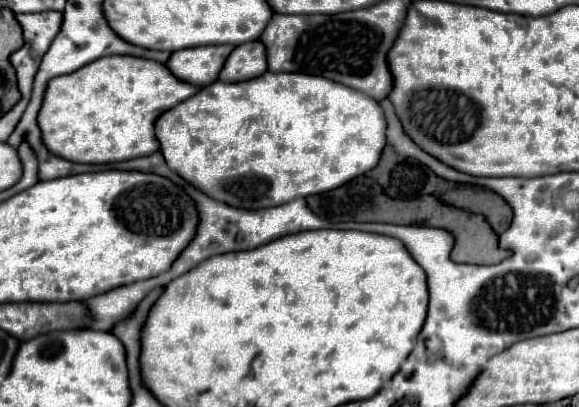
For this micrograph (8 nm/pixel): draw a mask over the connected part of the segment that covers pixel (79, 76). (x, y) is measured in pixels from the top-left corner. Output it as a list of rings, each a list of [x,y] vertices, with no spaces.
[[[103,56],[71,74],[57,76],[49,82],[39,112],[39,128],[43,132],[43,142],[47,144],[47,148],[53,154],[67,158],[71,162],[109,164],[149,156],[159,150],[159,140],[155,136],[157,118],[165,110],[171,110],[179,102],[195,96],[199,90],[201,88],[175,78],[171,70],[157,60],[135,56]]]

